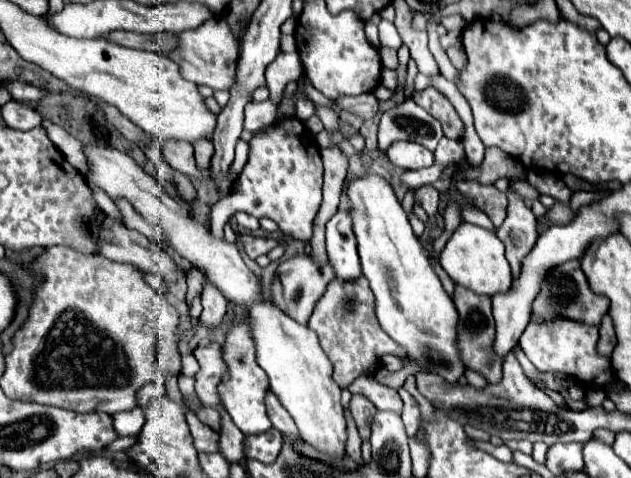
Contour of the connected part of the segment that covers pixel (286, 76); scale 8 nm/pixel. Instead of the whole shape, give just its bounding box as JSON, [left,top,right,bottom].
[266,52,302,106]

